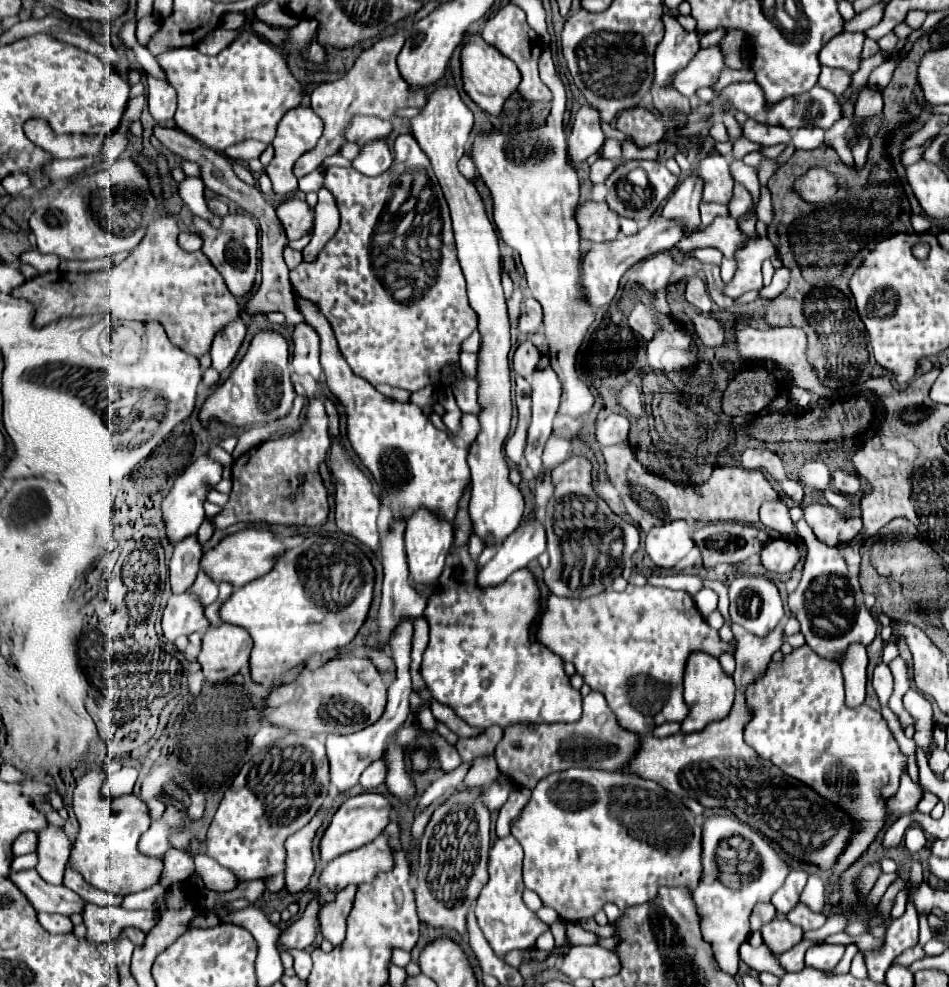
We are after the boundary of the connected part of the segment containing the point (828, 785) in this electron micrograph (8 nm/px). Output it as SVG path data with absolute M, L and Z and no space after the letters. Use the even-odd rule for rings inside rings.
M807 644L793 648L791 654L783 656L781 662L771 662L765 675L748 686L745 692L747 704L751 706L753 719L745 726L743 738L753 750L765 758L771 760L775 766L779 766L785 774L805 782L811 786L815 792L819 792L823 798L839 804L847 812L857 816L859 824L859 834L847 846L845 854L841 854L839 862L833 868L833 880L847 870L873 842L877 832L883 828L887 812L883 806L883 798L889 798L897 792L899 788L899 778L903 772L907 772L907 756L899 750L899 744L889 730L885 718L875 712L873 708L859 706L859 710L849 710L845 706L843 698L843 674L841 666L835 660L827 660L817 656Z

